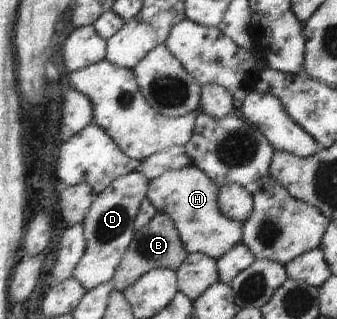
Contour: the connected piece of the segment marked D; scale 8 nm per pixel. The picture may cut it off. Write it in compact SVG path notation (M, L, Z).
M134 171L111 181L106 189L95 194L82 223L86 249L73 271L73 278L77 279L84 289L94 289L113 279L122 255L134 239L134 220L142 200L147 197L148 182L145 175Z

